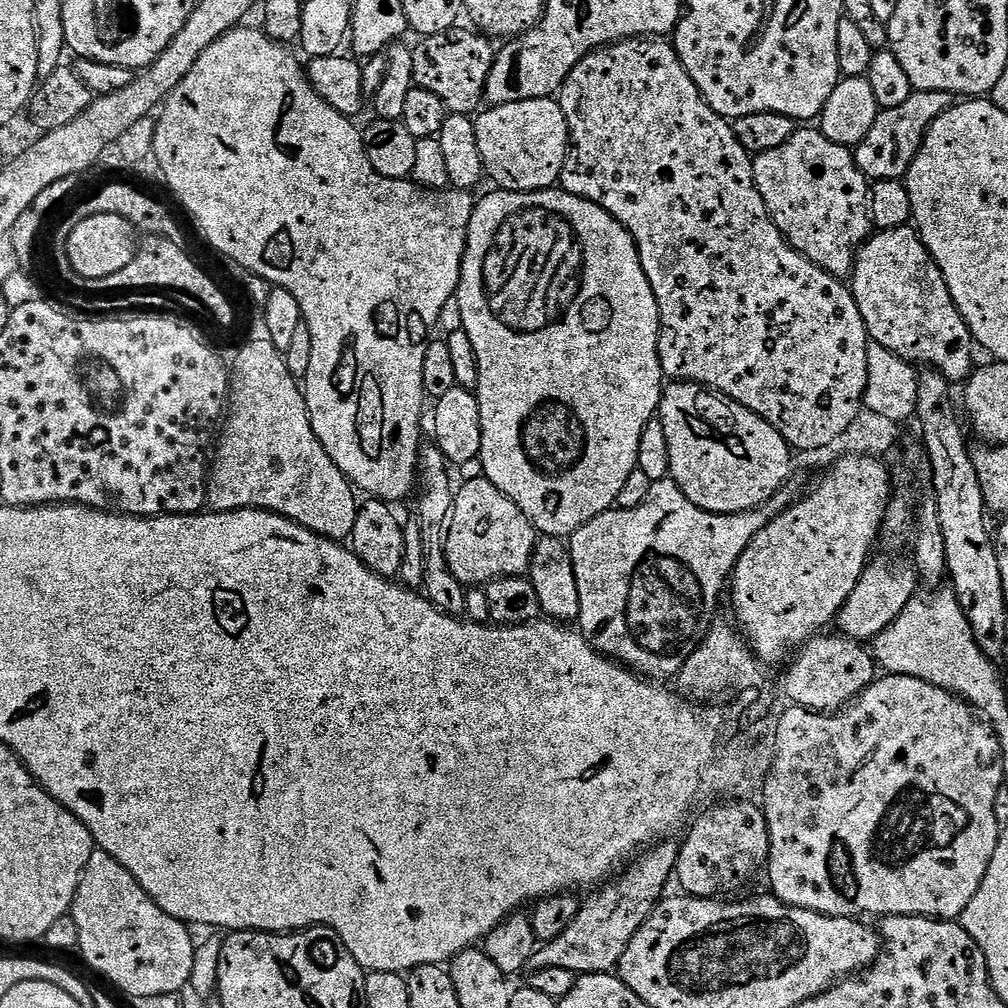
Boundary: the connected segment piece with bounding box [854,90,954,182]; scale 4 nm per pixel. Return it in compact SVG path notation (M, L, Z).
M926 90L913 91L906 102L893 108L885 108L876 115L874 126L870 126L870 134L862 138L862 142L855 145L854 155L858 170L868 177L869 181L904 180L908 174L908 167L914 162L930 126L945 110L951 108L954 98L949 92Z

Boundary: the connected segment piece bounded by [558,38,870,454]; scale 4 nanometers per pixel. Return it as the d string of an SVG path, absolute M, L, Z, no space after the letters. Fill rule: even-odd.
M637 38L619 40L606 48L591 52L582 62L570 70L566 82L560 87L558 103L568 123L568 157L564 160L559 187L578 198L586 198L602 210L606 210L632 235L642 262L642 270L654 290L654 298L660 311L660 337L658 338L658 358L665 377L672 382L703 384L722 396L729 396L734 402L746 406L758 414L782 438L789 448L802 454L806 450L826 447L851 423L855 422L864 408L864 395L867 386L867 348L870 337L862 322L858 302L852 297L851 287L841 277L832 276L807 260L800 252L795 252L785 240L784 235L774 226L758 194L754 174L753 157L744 149L742 142L734 134L732 124L719 116L705 102L690 74L682 66L680 55L675 47L664 38Z

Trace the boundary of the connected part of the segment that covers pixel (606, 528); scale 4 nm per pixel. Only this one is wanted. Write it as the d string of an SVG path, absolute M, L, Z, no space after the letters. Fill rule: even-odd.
M670 478L653 480L650 486L650 494L646 494L646 502L642 502L642 506L634 506L633 508L613 507L611 510L602 513L601 516L596 516L590 522L583 524L577 532L572 533L570 547L574 558L574 578L578 578L578 602L580 603L578 630L588 640L588 645L607 656L608 659L624 665L625 668L631 668L633 672L653 682L668 682L671 676L672 679L679 677L682 666L686 666L686 658L690 658L690 654L694 654L696 647L703 642L706 634L712 628L713 619L717 615L716 607L720 604L720 595L723 592L725 595L726 585L736 568L736 563L742 558L746 546L750 546L752 539L775 516L780 515L790 505L796 503L798 491L796 492L794 484L792 482L785 484L766 503L760 505L759 508L752 509L751 512L718 514L694 506L694 502L690 502L690 498L686 498L686 494L682 494L682 490Z

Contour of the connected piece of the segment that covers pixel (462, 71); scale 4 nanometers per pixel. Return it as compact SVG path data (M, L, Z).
M457 26L442 34L425 36L419 41L420 45L412 48L413 85L422 90L430 90L430 94L442 98L449 113L454 116L472 116L485 103L486 82L490 78L497 54L489 37L471 27L464 27Z

